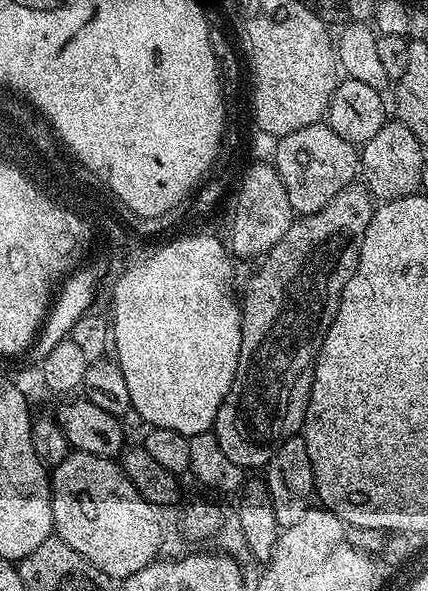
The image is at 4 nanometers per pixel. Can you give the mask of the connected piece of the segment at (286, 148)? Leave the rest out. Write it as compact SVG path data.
M325 121L316 124L308 124L308 128L296 128L296 132L288 132L277 139L274 146L274 158L272 164L284 180L284 192L288 192L288 204L292 204L295 215L305 216L320 212L336 192L340 192L344 187L351 185L360 174L360 150L355 143L344 140L344 136L336 136L332 128L327 126Z

